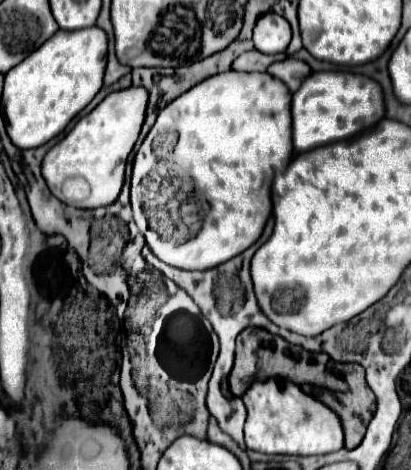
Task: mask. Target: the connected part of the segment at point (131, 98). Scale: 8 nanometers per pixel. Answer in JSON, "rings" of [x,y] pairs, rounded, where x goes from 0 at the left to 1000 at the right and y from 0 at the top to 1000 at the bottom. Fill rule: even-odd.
{"rings":[[[309,187],[265,200],[226,238],[202,247],[178,277],[144,298],[105,336],[100,370],[124,404],[124,413],[144,426],[153,417],[153,391],[168,379],[197,379],[217,391],[217,417],[202,426],[173,430],[182,443],[241,443],[270,434],[299,396],[304,383],[304,345],[324,306],[338,294],[343,264],[358,230],[358,191],[353,187]]]}

